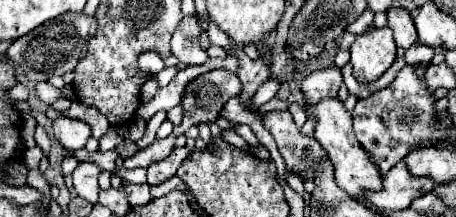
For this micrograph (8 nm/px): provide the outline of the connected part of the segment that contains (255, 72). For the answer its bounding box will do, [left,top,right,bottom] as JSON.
[230,46,272,108]

